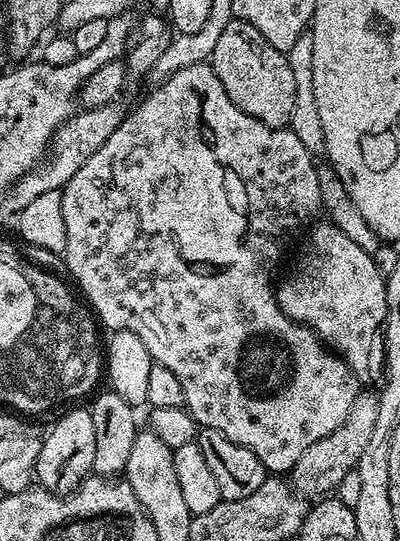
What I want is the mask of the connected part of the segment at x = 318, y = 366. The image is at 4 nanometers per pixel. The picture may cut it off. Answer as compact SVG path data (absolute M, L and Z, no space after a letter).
M208 63L186 65L186 69L178 69L178 73L157 82L155 86L133 111L129 110L125 114L118 129L106 137L106 145L102 145L102 149L98 149L98 153L94 153L94 157L90 157L90 161L78 169L78 173L74 173L74 177L70 177L68 184L60 191L62 217L66 220L66 249L62 256L67 263L67 274L76 278L77 285L84 290L83 298L90 304L95 318L103 326L105 323L109 332L134 333L134 337L146 345L152 362L166 365L166 369L178 377L178 382L182 384L184 407L200 427L218 429L218 433L230 437L230 441L253 451L258 461L262 461L265 472L291 472L298 457L302 457L310 445L334 433L334 429L346 421L350 405L354 405L356 396L362 391L362 387L356 384L357 372L339 354L333 353L321 343L309 327L303 323L294 323L290 317L286 317L286 313L282 313L276 300L274 279L272 283L272 270L284 255L284 242L291 237L292 231L299 227L307 228L317 218L315 215L321 214L317 160L306 149L306 145L294 137L291 129L267 127L262 125L262 121L242 113L242 109L238 109L238 105L226 97L222 81L218 81L214 69Z

